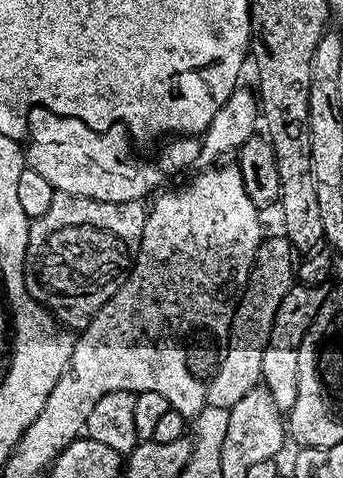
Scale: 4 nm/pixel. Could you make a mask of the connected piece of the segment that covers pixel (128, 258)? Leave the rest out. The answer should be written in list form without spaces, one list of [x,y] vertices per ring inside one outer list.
[[[56,193],[53,204],[49,204],[49,212],[45,216],[34,219],[29,227],[29,244],[25,248],[25,264],[23,265],[23,275],[25,276],[25,288],[31,293],[32,298],[36,298],[43,307],[50,310],[51,317],[56,323],[70,328],[75,332],[82,332],[91,318],[102,308],[105,303],[123,286],[131,269],[135,266],[135,257],[139,255],[141,248],[141,236],[145,232],[145,220],[147,219],[148,207],[142,201],[138,202],[102,202],[92,198],[82,198],[81,196],[69,196],[68,194]]]

